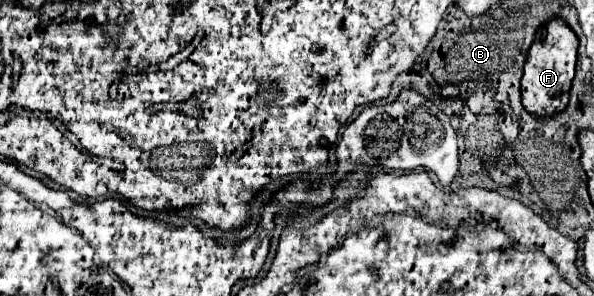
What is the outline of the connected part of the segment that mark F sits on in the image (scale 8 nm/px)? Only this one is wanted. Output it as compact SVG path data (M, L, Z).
M552 17L544 25L544 35L536 35L524 63L522 103L528 111L532 111L534 115L554 115L556 111L562 111L566 107L568 91L576 71L576 51L578 51L576 33L560 17Z

